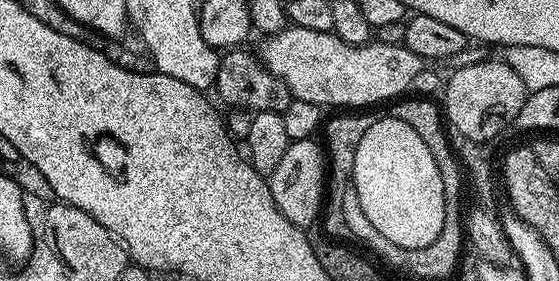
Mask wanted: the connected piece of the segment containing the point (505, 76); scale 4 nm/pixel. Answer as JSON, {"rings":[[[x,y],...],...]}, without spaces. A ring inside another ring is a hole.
{"rings":[[[485,60],[469,66],[458,66],[447,75],[443,91],[442,114],[447,125],[460,133],[461,139],[491,143],[509,125],[515,123],[522,104],[528,99],[529,91],[522,84],[518,72],[503,60]]]}

